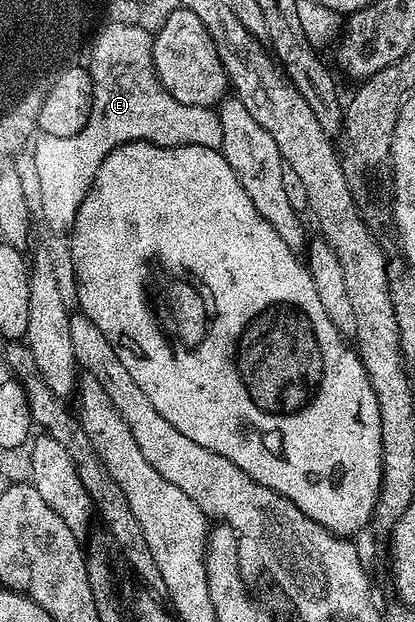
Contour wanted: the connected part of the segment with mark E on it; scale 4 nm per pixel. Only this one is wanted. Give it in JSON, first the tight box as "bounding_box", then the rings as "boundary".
{"bounding_box":[30,25,218,235],"boundary":[[[115,25],[110,29],[105,30],[103,36],[100,36],[100,40],[96,43],[96,50],[94,53],[90,54],[86,59],[86,68],[90,79],[92,80],[92,106],[88,112],[88,118],[86,123],[82,127],[82,131],[78,131],[73,135],[73,137],[53,137],[51,140],[40,139],[36,142],[36,148],[32,150],[32,155],[30,158],[30,164],[32,164],[32,169],[36,172],[36,185],[40,188],[38,192],[38,198],[44,203],[45,213],[48,213],[49,226],[54,229],[58,235],[64,235],[69,232],[74,223],[74,219],[78,215],[78,207],[82,203],[82,199],[86,195],[86,191],[90,187],[90,183],[94,183],[94,175],[98,175],[98,167],[102,167],[102,163],[106,159],[106,155],[110,155],[110,151],[114,151],[118,147],[122,147],[126,143],[131,141],[148,141],[151,145],[163,145],[165,144],[166,137],[163,137],[164,129],[168,133],[196,133],[201,129],[202,132],[208,133],[213,132],[214,122],[217,120],[218,113],[215,108],[205,107],[202,105],[187,105],[186,103],[178,103],[178,99],[174,99],[174,95],[170,95],[166,90],[160,85],[159,81],[156,79],[156,74],[152,71],[152,66],[150,64],[152,56],[148,54],[148,37],[145,37],[144,33],[141,33],[137,29],[122,29],[120,25]]]}

